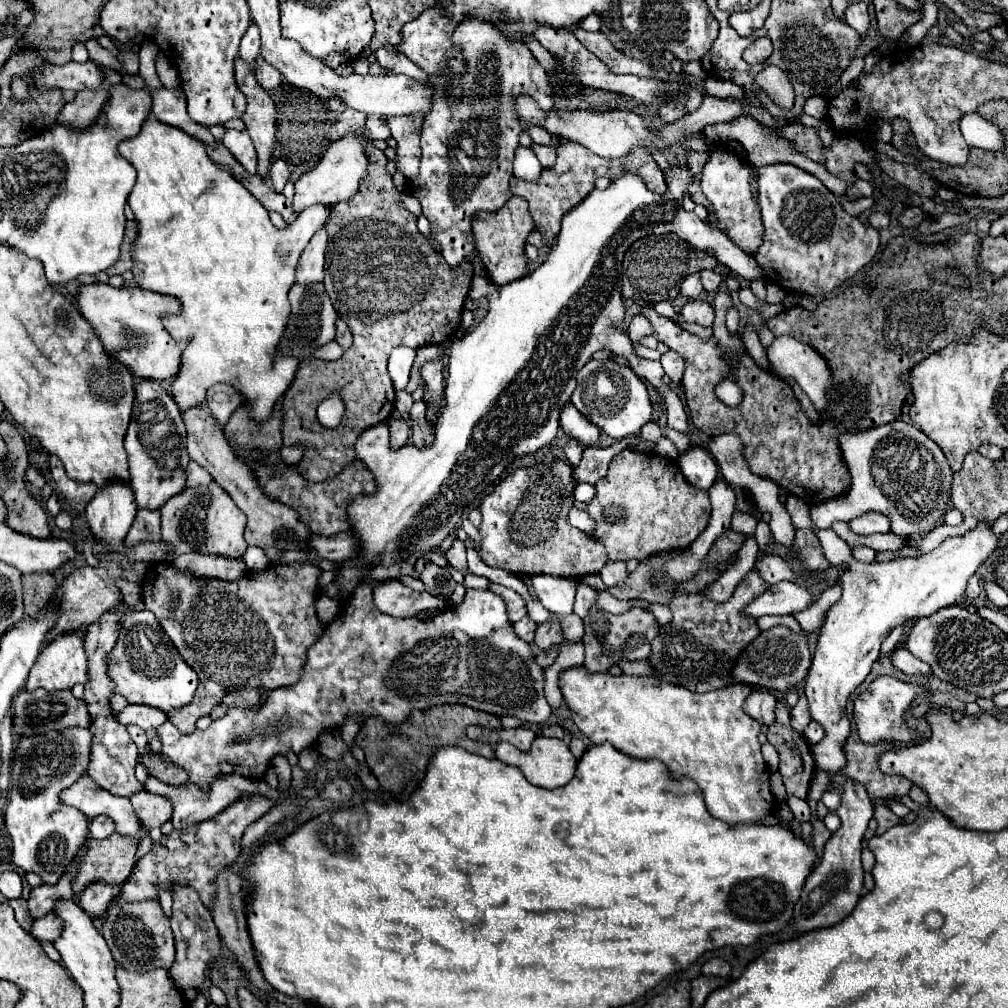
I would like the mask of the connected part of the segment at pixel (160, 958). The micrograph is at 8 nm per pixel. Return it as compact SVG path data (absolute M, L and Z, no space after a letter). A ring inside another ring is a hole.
M111 902L105 924L103 924L103 938L117 960L129 972L149 972L155 968L169 970L175 962L175 946L173 934L169 926L169 918L165 918L161 904L155 902L139 902L139 904L119 904Z

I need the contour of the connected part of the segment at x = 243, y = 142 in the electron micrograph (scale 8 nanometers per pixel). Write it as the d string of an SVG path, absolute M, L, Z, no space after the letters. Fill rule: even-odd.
M227 130L223 136L223 146L235 156L235 160L239 160L239 164L249 174L257 174L257 154L255 154L253 142L245 130L243 132Z

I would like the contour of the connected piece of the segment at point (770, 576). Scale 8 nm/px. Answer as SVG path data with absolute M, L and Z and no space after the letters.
M761 556L761 560L755 564L755 570L763 576L765 582L769 584L777 584L781 580L791 580L791 582L797 582L797 574L789 568L789 564L779 558L779 556Z

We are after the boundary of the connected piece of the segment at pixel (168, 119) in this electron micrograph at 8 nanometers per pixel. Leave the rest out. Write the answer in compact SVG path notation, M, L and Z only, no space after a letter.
M155 88L149 90L153 96L153 114L159 122L171 124L181 128L183 132L195 136L197 140L203 142L215 142L215 138L211 136L207 126L195 124L189 116L187 116L187 104L185 104L185 96L181 92L181 88Z

